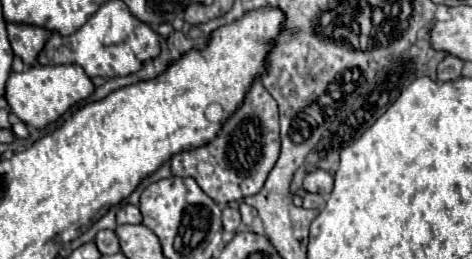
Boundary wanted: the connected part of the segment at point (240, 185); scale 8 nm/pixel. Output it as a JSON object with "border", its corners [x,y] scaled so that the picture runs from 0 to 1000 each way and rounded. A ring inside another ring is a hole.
{"border":[[[540,309],[519,363],[515,402],[477,463],[460,525],[422,571],[379,587],[362,610],[367,680],[405,680],[426,718],[426,734],[447,757],[460,788],[481,788],[544,749],[574,649],[591,610],[591,432],[587,394],[561,347],[553,309]],[[422,633],[447,633],[447,672],[422,672]]]}

